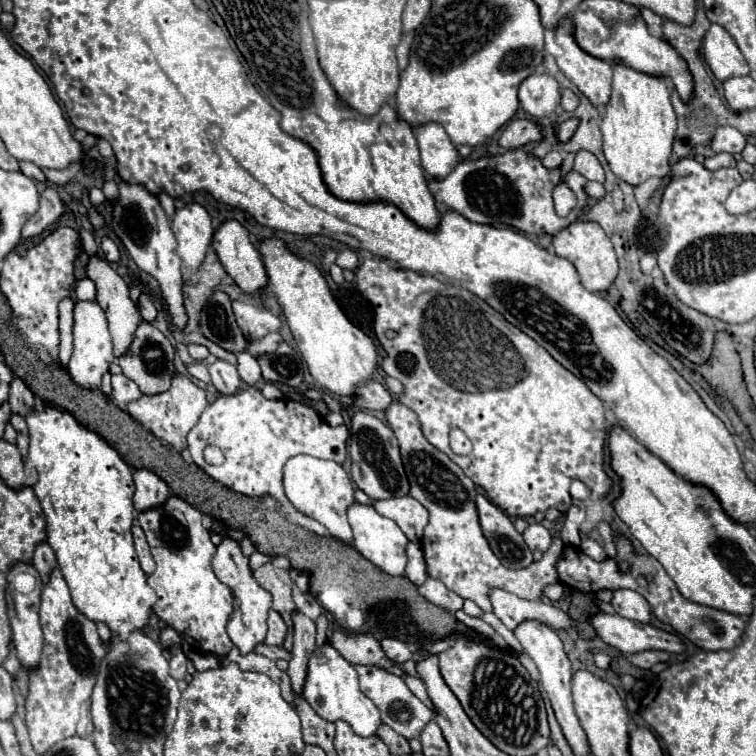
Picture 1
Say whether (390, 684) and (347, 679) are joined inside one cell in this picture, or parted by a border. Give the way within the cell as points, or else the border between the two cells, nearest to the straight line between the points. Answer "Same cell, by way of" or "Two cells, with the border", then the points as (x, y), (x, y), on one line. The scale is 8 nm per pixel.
Two cells, with the border (355, 666), (361, 693), (369, 697), (377, 706), (377, 709), (380, 711), (382, 724)

